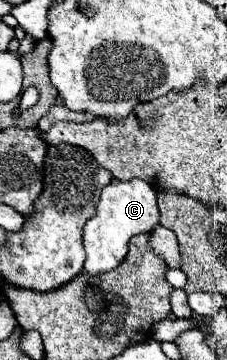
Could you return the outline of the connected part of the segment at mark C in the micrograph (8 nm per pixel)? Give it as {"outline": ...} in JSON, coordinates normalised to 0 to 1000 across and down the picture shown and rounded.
{"outline":[[[498,497],[445,531],[445,564],[427,592],[383,614],[366,681],[383,703],[383,725],[357,747],[357,764],[445,764],[498,753],[559,708],[559,675],[604,647],[656,647],[700,625],[700,575],[692,575],[692,531],[621,503],[524,503]]]}

